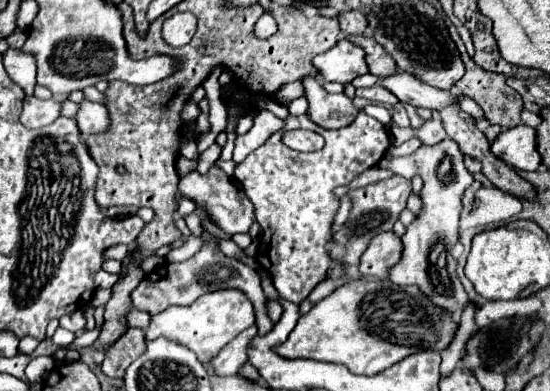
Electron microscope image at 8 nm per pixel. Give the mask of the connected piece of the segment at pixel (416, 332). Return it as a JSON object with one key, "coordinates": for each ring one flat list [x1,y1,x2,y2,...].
{"coordinates":[[356,280,342,284,330,296,302,314,288,340,276,346,282,358,310,358,346,366,352,374,376,374,416,350,442,350,450,344,458,322,440,314,418,286,398,286,390,280]]}

